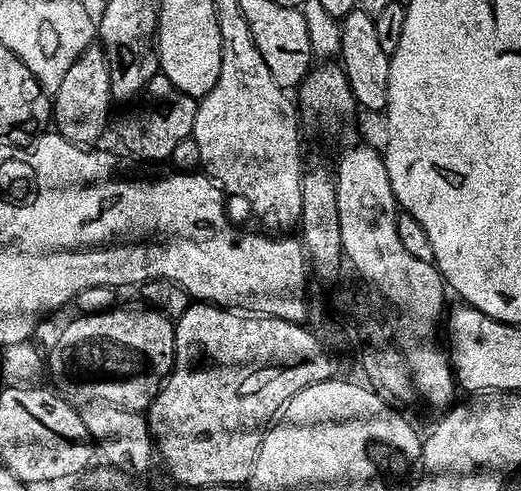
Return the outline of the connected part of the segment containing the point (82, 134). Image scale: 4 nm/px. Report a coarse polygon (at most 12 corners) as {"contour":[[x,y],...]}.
{"contour":[[89,46],[51,97],[62,138],[92,146],[114,107],[104,49]]}

